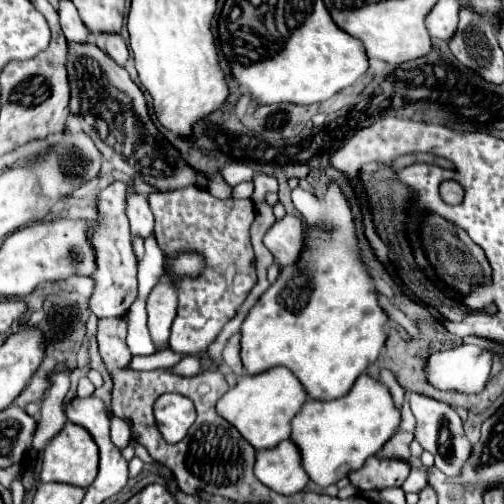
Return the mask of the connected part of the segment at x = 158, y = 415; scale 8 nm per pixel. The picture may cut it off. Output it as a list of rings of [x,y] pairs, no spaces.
[[[162,394],[154,404],[154,418],[162,438],[170,444],[176,444],[194,424],[196,410],[192,400],[182,394]]]

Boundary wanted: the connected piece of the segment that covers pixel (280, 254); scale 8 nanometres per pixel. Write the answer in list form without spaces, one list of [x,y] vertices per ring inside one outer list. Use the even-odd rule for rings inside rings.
[[[286,214],[282,220],[274,222],[274,226],[264,236],[264,246],[272,252],[274,260],[282,266],[296,264],[304,250],[306,226],[300,218]]]

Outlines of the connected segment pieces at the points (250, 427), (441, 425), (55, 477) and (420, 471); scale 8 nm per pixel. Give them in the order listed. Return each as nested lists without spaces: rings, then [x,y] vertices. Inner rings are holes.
[[[272,368],[258,376],[242,376],[234,388],[230,388],[216,404],[216,412],[234,424],[242,438],[250,442],[256,450],[266,450],[278,446],[290,436],[290,420],[308,400],[302,384],[288,368]]]
[[[410,394],[410,408],[416,416],[414,440],[418,440],[424,450],[434,454],[438,470],[442,470],[446,476],[458,476],[458,472],[462,472],[462,464],[466,464],[466,460],[470,458],[472,444],[464,434],[462,420],[456,414],[456,410],[444,402],[438,402],[420,394]]]
[[[66,422],[64,428],[46,444],[42,452],[42,470],[40,470],[40,482],[60,482],[70,484],[76,488],[88,488],[96,474],[98,474],[98,446],[92,440],[90,432],[78,424]]]
[[[420,466],[420,468],[412,468],[410,476],[402,484],[402,490],[404,492],[420,492],[426,486],[428,486],[428,468],[426,466]]]

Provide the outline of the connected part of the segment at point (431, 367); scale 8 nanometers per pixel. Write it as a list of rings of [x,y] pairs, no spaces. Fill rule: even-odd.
[[[462,344],[458,348],[432,352],[426,358],[424,372],[426,372],[428,384],[432,384],[438,390],[444,390],[444,392],[460,392],[460,394],[480,394],[484,390],[486,380],[488,380],[490,366],[492,366],[492,352],[482,350],[478,346]]]

